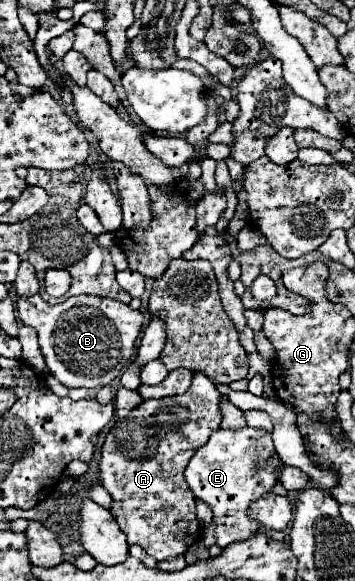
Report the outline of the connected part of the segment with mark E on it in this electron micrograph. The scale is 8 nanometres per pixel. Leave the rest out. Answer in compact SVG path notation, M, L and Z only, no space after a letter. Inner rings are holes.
M251 426L239 430L215 430L207 444L199 448L185 468L185 480L197 500L203 500L213 510L213 528L219 546L231 544L233 540L249 538L257 532L257 524L249 520L247 508L251 500L271 492L277 484L277 468L281 458L273 446L271 432L257 430Z

